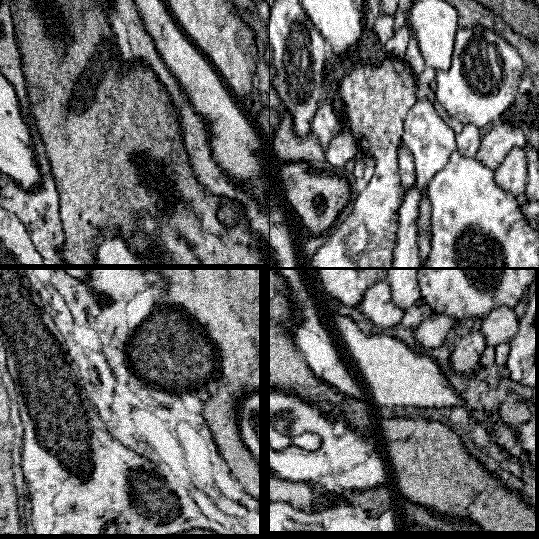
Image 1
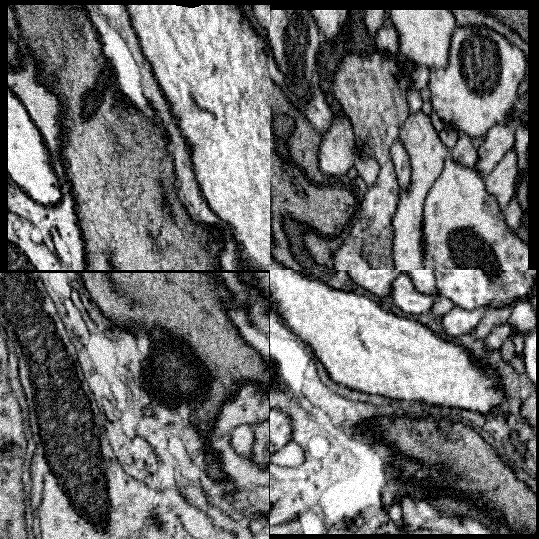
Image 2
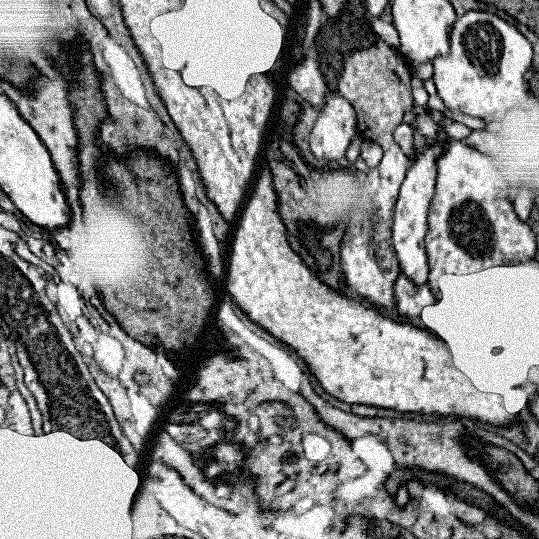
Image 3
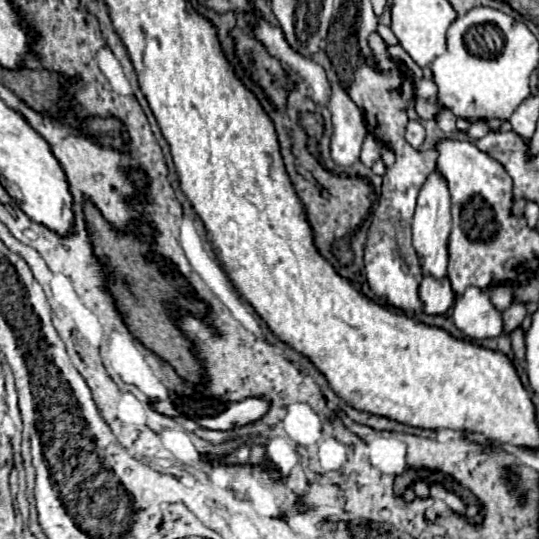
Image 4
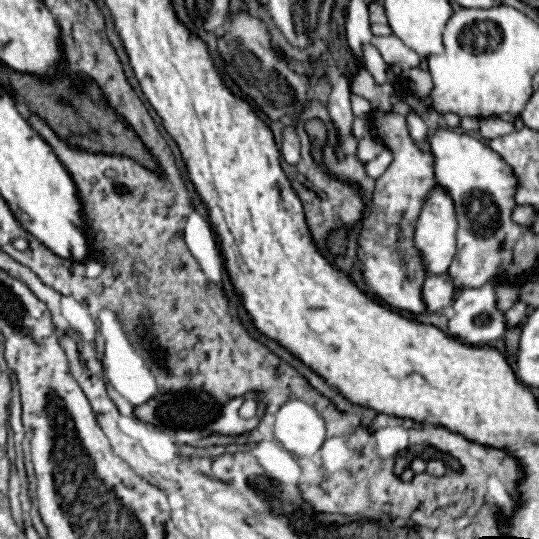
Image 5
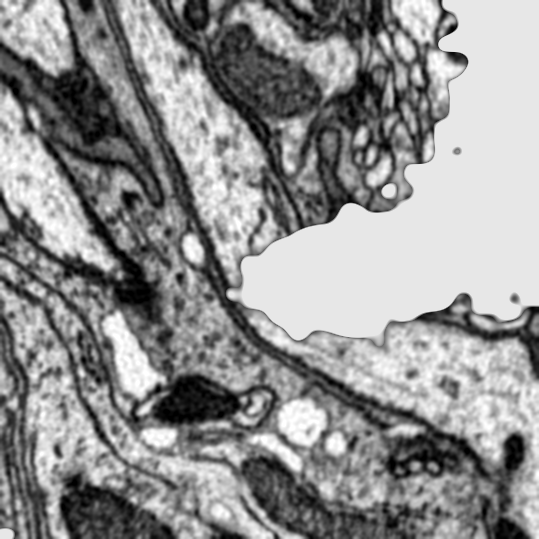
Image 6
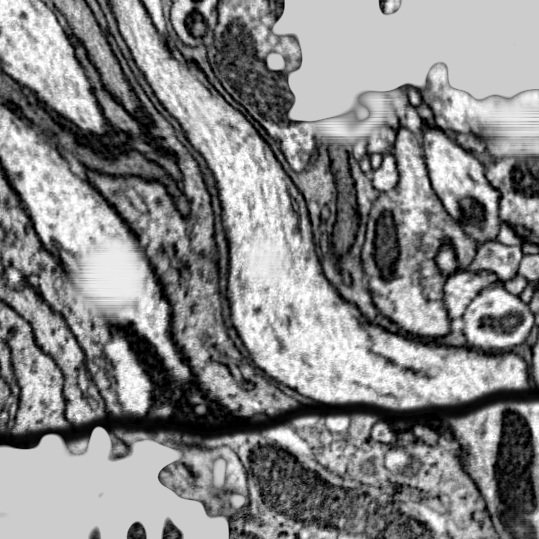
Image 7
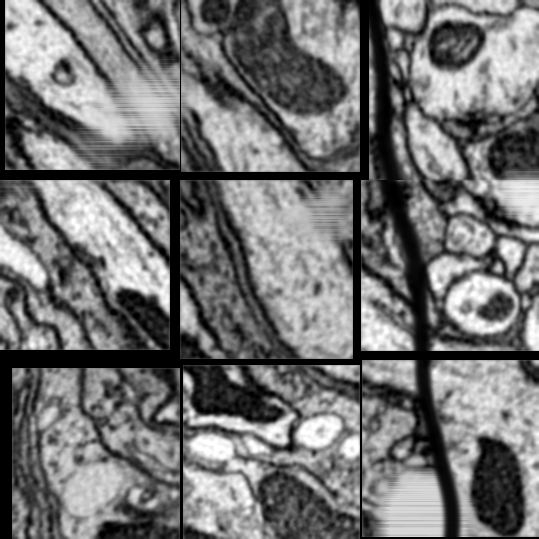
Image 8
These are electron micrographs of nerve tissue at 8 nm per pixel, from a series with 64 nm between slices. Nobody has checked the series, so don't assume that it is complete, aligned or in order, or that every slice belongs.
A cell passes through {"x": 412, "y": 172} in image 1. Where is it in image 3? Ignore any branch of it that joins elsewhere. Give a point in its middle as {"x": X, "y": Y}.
{"x": 404, "y": 135}

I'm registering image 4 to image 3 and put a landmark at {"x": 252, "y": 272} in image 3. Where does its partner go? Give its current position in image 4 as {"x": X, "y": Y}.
{"x": 272, "y": 280}

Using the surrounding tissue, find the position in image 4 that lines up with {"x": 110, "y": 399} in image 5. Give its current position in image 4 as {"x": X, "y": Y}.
{"x": 112, "y": 389}

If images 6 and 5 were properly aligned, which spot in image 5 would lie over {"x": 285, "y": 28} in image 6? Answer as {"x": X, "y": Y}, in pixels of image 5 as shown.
{"x": 273, "y": 33}

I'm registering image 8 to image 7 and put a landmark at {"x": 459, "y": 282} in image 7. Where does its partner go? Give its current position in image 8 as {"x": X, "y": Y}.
{"x": 431, "y": 266}

